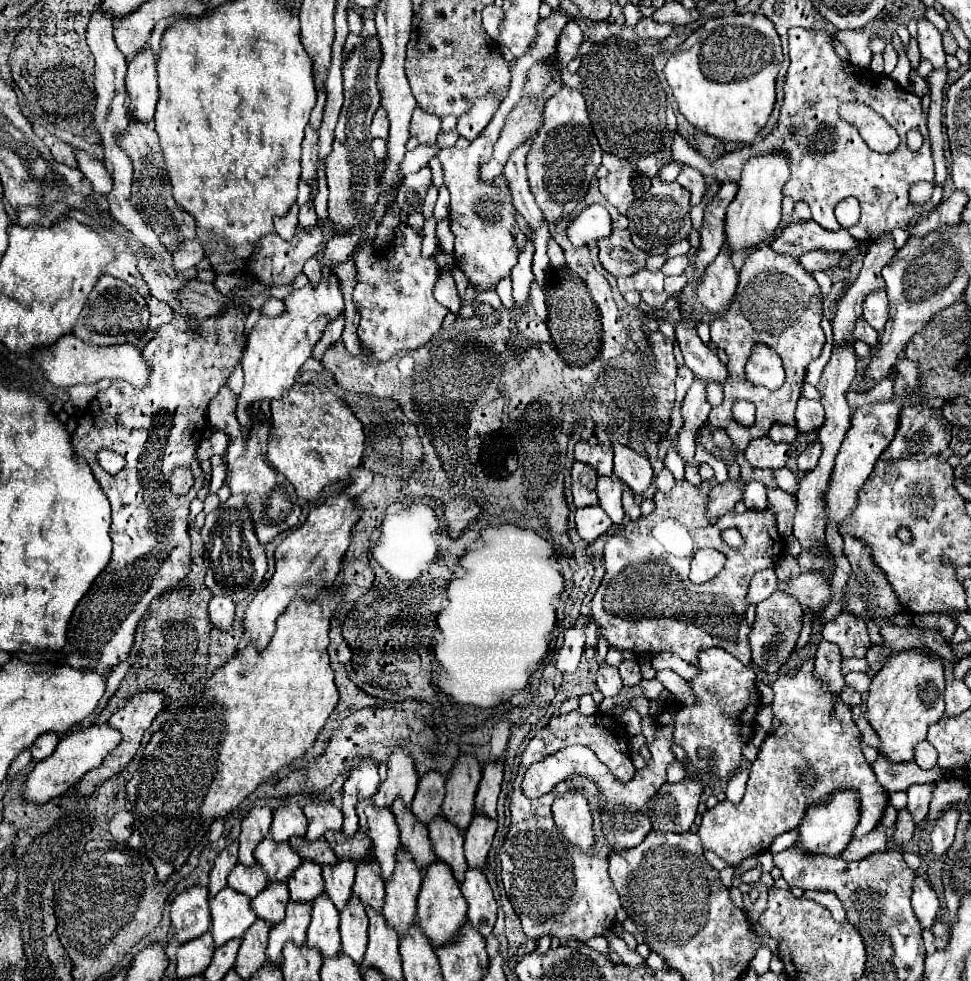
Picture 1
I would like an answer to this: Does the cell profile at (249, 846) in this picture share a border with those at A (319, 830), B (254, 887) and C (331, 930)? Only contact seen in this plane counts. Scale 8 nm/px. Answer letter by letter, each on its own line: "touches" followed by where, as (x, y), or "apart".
A: apart
B: touches (244, 865)
C: apart

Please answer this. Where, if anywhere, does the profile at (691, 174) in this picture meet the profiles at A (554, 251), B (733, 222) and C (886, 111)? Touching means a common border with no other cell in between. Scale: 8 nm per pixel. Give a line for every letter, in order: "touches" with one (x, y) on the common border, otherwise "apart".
A: apart
B: apart
C: touches (697, 169)

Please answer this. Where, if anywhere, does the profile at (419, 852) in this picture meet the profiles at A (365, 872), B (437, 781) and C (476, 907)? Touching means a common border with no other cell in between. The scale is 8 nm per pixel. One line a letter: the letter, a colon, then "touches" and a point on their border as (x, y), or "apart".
A: apart
B: touches (417, 816)
C: apart

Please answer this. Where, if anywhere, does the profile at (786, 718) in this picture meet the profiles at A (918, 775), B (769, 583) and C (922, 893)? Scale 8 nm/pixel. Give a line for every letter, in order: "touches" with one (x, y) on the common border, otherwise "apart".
A: touches (877, 780)
B: apart
C: apart

